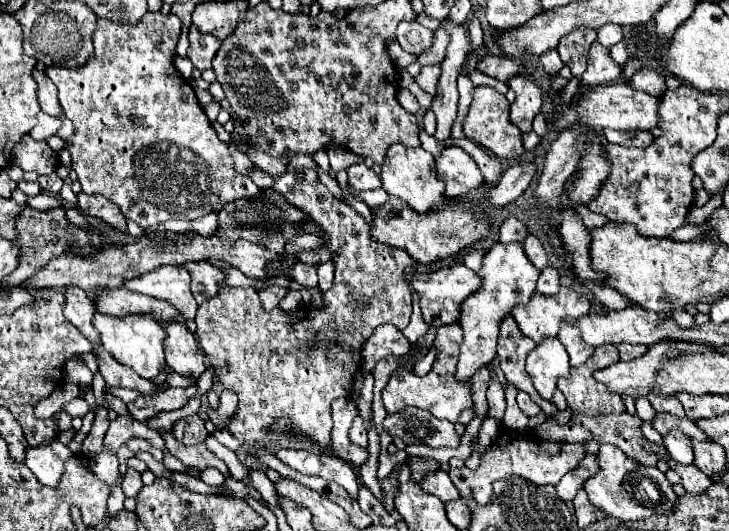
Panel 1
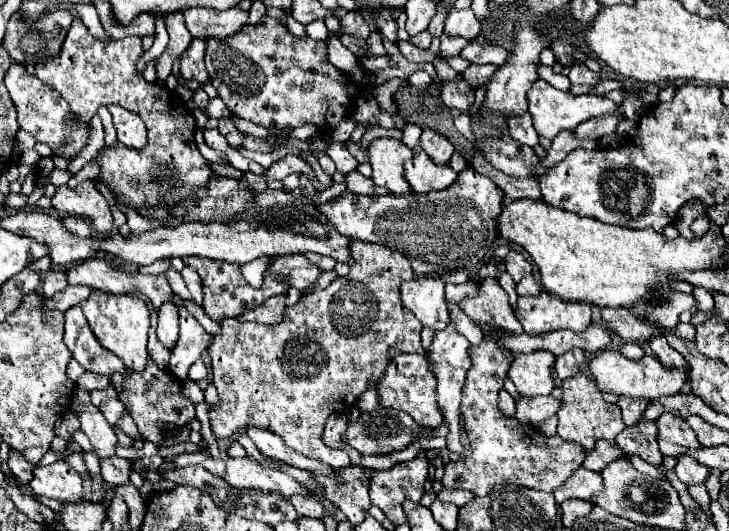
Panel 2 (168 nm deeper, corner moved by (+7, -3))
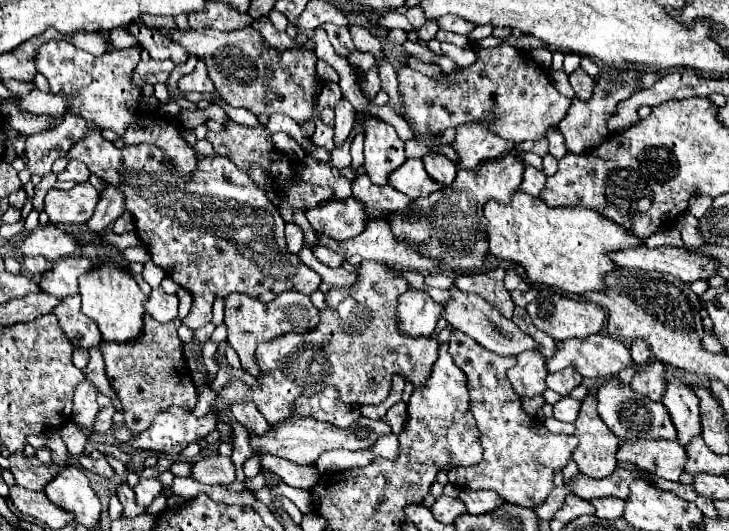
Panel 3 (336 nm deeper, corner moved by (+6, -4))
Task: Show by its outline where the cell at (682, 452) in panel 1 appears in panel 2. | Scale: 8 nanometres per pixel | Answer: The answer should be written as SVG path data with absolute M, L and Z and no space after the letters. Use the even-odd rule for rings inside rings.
M682 457L678 459L678 465L676 465L676 477L684 483L684 485L698 485L698 483L706 483L710 475L710 469L708 467L702 467L702 463L698 463L696 459L692 457Z

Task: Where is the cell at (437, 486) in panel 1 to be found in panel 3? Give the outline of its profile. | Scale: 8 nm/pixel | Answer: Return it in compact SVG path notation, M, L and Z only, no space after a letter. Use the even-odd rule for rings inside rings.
M461 490L459 498L463 500L469 514L491 512L503 502L503 498L499 498L495 492L473 492L473 490Z

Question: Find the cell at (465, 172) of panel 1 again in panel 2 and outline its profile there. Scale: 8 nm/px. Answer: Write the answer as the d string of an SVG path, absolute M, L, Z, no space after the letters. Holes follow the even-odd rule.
M418 149L414 157L404 163L404 169L406 169L404 177L414 193L430 193L434 189L446 189L458 177L448 165L438 167L430 163L428 155L424 155L422 149Z

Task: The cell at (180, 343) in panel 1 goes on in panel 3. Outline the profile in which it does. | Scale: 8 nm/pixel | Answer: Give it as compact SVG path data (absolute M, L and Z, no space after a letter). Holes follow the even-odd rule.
M161 288L157 290L151 290L147 302L145 302L145 310L161 324L167 324L171 320L177 318L177 296L171 296L171 294L165 294Z

